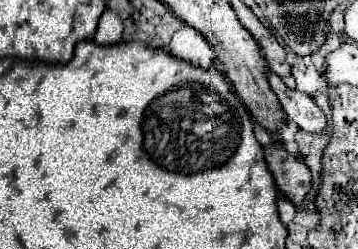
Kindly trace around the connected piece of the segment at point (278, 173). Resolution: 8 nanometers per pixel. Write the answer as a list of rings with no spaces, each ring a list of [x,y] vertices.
[[[281,143],[265,149],[267,165],[275,177],[279,193],[295,207],[305,207],[305,195],[311,191],[311,173]]]

